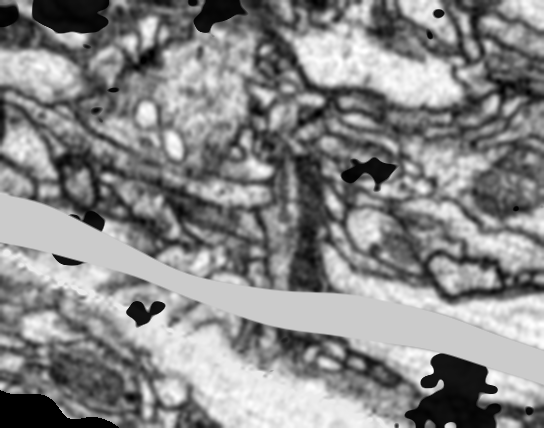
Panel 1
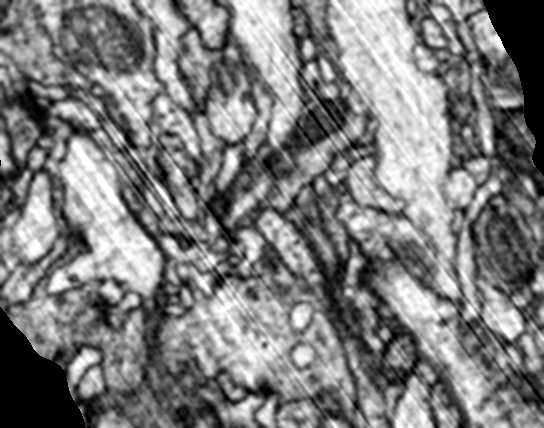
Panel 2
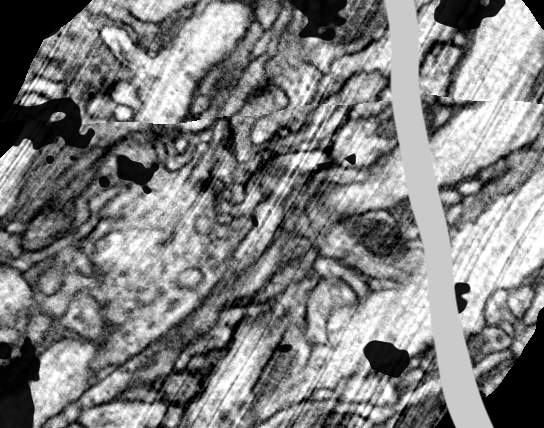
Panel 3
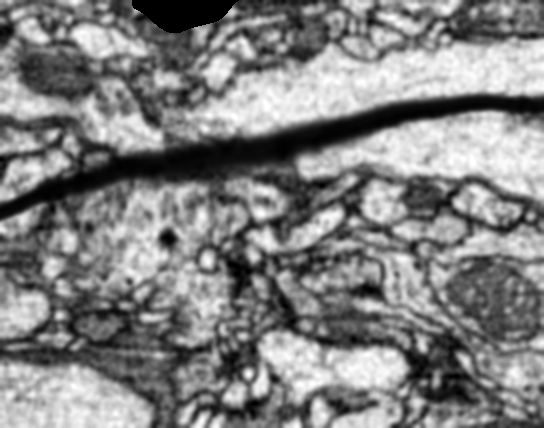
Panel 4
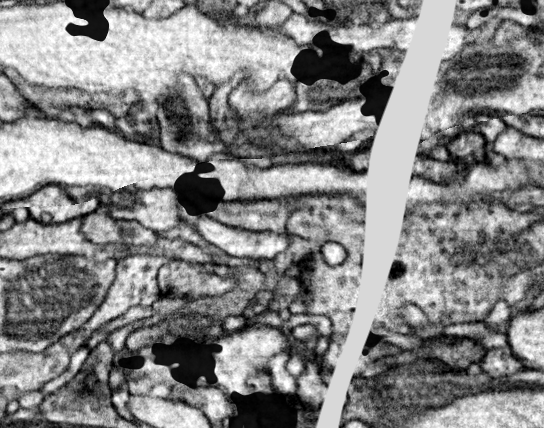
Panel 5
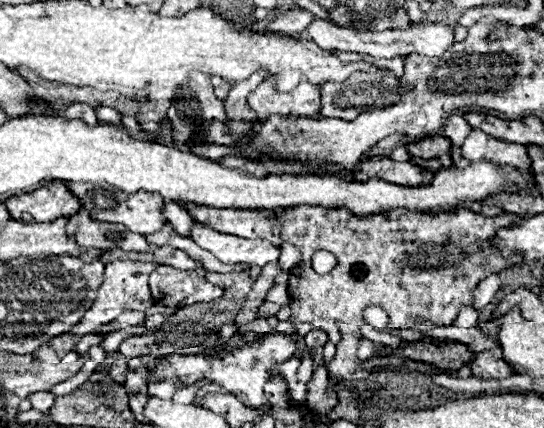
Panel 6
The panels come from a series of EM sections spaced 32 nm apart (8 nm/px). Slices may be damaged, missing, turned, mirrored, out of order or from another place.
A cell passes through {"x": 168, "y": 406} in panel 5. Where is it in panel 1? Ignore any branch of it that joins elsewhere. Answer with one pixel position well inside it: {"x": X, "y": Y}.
{"x": 418, "y": 0}

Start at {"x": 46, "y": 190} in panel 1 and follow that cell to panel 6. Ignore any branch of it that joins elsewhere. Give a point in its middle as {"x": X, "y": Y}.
{"x": 456, "y": 129}

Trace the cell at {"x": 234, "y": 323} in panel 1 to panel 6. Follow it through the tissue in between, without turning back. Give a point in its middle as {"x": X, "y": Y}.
{"x": 304, "y": 103}

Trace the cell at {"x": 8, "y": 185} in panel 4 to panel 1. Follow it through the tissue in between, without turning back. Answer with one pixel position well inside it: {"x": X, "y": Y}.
{"x": 19, "y": 143}

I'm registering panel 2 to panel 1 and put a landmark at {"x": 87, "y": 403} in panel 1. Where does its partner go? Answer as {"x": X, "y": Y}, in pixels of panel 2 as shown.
{"x": 529, "y": 235}

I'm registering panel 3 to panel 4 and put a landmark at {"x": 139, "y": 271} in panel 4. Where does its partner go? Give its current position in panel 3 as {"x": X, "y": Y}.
{"x": 123, "y": 243}

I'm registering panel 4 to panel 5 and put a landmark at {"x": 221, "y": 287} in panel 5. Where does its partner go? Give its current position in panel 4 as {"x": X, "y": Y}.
{"x": 316, "y": 284}

